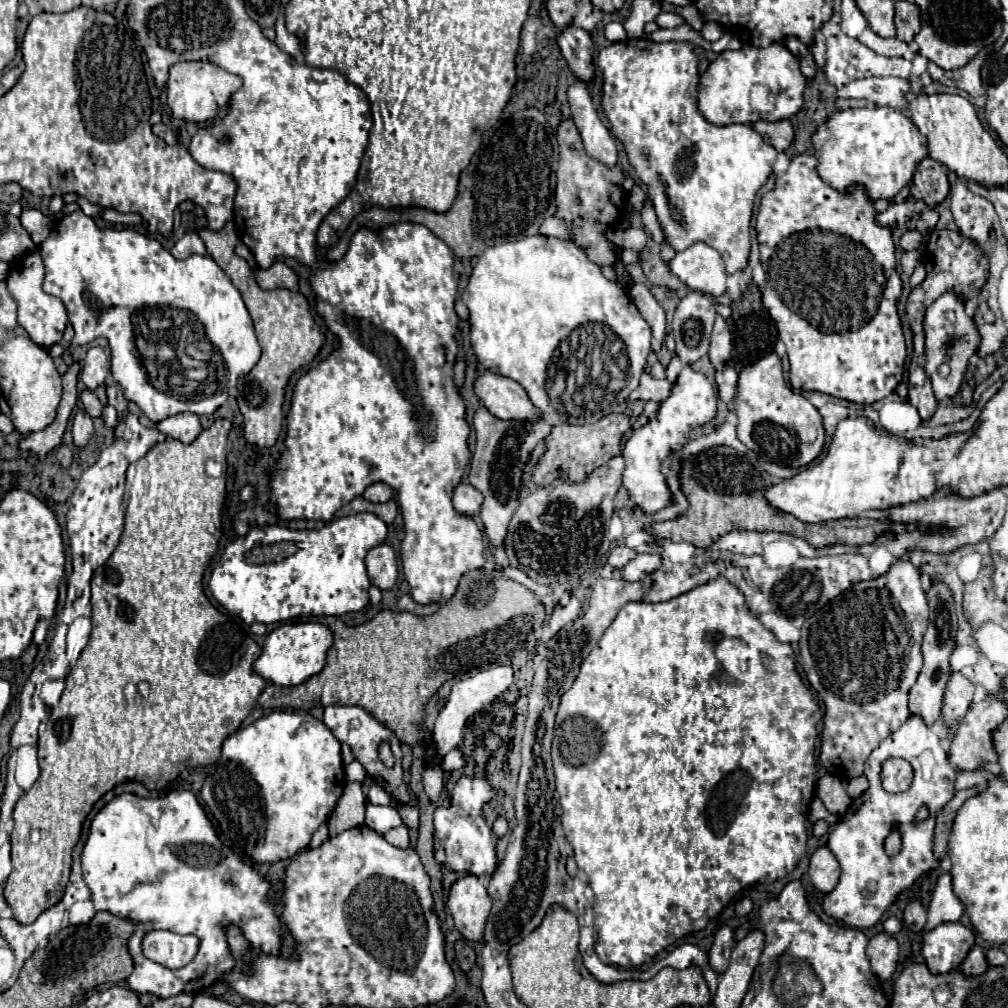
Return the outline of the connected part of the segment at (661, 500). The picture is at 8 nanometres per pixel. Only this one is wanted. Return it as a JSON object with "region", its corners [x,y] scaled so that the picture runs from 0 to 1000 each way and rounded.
{"region":[[[679,363],[667,385],[665,395],[657,399],[649,419],[643,419],[641,423],[633,425],[619,442],[621,466],[617,480],[623,484],[625,494],[633,506],[637,506],[639,510],[649,510],[665,500],[665,488],[657,476],[655,460],[665,446],[673,446],[683,438],[681,433],[688,423],[704,419],[708,411],[710,411],[710,391],[706,381],[700,377],[698,371],[688,369],[685,363]]]}

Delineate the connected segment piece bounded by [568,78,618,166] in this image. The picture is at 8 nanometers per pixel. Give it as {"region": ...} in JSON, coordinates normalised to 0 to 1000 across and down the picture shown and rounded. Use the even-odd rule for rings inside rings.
{"region":[[[569,79],[563,87],[563,101],[567,109],[567,119],[577,135],[581,151],[599,161],[601,165],[609,165],[613,151],[611,151],[611,141],[593,117],[593,111],[589,109],[589,103],[585,99],[585,93],[581,89],[581,83],[577,79]]]}

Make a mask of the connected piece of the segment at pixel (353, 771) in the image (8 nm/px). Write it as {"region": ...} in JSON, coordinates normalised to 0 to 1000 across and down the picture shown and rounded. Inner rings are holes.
{"region":[[[351,754],[343,760],[343,774],[345,776],[359,776],[361,772],[363,772],[363,764],[355,754]]]}

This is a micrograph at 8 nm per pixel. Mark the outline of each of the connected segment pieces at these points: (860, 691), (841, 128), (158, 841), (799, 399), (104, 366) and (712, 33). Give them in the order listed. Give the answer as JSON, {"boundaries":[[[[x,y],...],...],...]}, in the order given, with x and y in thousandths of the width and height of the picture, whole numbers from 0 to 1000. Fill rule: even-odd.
{"boundaries":[[[[891,554],[877,571],[847,579],[798,617],[794,657],[804,681],[819,700],[813,756],[825,770],[833,774],[855,770],[861,748],[903,710],[901,687],[915,663],[913,641],[919,621],[921,597],[913,579],[913,565],[897,554]]],[[[873,105],[827,111],[821,117],[821,121],[810,129],[810,133],[806,135],[806,141],[813,161],[812,173],[815,175],[817,181],[821,181],[825,187],[833,190],[845,183],[855,183],[861,188],[865,198],[887,196],[905,179],[905,173],[911,161],[921,155],[919,137],[913,133],[909,123],[903,117],[899,117],[895,111],[889,111],[889,107],[873,107]]],[[[173,784],[169,786],[167,790],[161,790],[161,792],[137,792],[133,788],[121,788],[121,790],[115,790],[111,796],[107,796],[91,813],[89,817],[89,827],[87,827],[87,833],[85,833],[85,839],[81,843],[81,867],[83,867],[83,873],[89,881],[89,887],[91,887],[91,895],[93,895],[93,901],[95,905],[111,905],[113,909],[119,909],[119,911],[127,911],[127,913],[133,913],[137,919],[135,919],[135,925],[129,929],[127,933],[127,942],[129,942],[129,948],[133,952],[133,964],[127,968],[127,978],[129,982],[133,982],[135,986],[153,986],[157,990],[169,990],[169,988],[177,988],[177,986],[198,986],[202,982],[206,982],[208,978],[212,978],[214,974],[218,974],[222,970],[222,966],[238,960],[240,964],[248,964],[250,962],[250,956],[254,952],[256,946],[272,946],[276,948],[278,942],[280,942],[280,931],[278,931],[278,911],[272,907],[272,897],[266,895],[268,891],[268,875],[264,871],[260,871],[250,859],[246,859],[234,845],[230,845],[226,839],[220,837],[220,833],[216,831],[204,804],[200,802],[200,798],[196,796],[196,792],[187,786],[187,784]],[[226,919],[236,919],[240,929],[246,933],[246,938],[244,938],[244,944],[240,948],[232,948],[230,942],[226,940],[226,927],[224,927],[224,921]],[[149,923],[169,923],[169,925],[177,925],[177,927],[192,927],[194,931],[198,931],[198,940],[196,940],[196,950],[192,950],[188,956],[181,958],[179,962],[167,962],[167,960],[155,956],[155,954],[149,954],[147,950],[141,948],[141,940],[139,940],[139,935],[141,935],[141,929]]],[[[764,349],[750,361],[742,361],[742,365],[734,369],[726,409],[732,413],[732,435],[760,458],[798,464],[815,448],[815,413],[795,390],[786,389],[786,384],[778,379],[770,349]]],[[[93,343],[87,347],[85,355],[83,355],[83,363],[81,363],[81,379],[85,381],[87,387],[95,387],[99,381],[103,381],[103,375],[107,371],[109,363],[107,363],[107,353],[99,343]]],[[[698,22],[698,26],[696,26],[696,36],[700,38],[700,40],[704,40],[704,42],[708,42],[708,40],[712,40],[712,38],[716,38],[716,34],[718,34],[718,30],[716,30],[716,26],[714,24],[710,24],[710,22]]]]}

